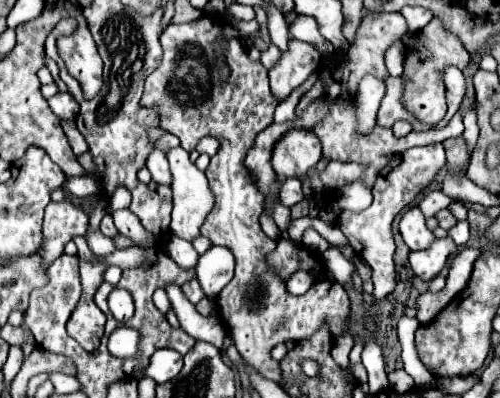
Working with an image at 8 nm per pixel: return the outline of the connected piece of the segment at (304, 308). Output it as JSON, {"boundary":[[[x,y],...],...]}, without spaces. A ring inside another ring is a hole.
{"boundary":[[[211,16],[199,18],[189,24],[169,24],[161,36],[159,36],[161,48],[163,48],[163,60],[159,68],[147,76],[145,80],[145,92],[141,98],[141,104],[147,108],[157,108],[159,112],[159,126],[165,132],[175,134],[180,140],[183,149],[191,152],[195,149],[199,140],[205,136],[215,136],[219,140],[219,152],[211,158],[209,168],[205,170],[205,176],[209,180],[209,188],[215,196],[215,206],[207,214],[207,220],[203,222],[201,234],[211,240],[211,244],[225,246],[233,252],[235,256],[235,278],[223,288],[223,292],[217,296],[217,306],[221,320],[225,326],[231,330],[231,338],[243,356],[243,360],[251,362],[265,378],[271,378],[279,382],[281,378],[281,368],[279,362],[271,360],[269,350],[275,344],[285,343],[285,340],[305,340],[313,332],[319,330],[319,326],[327,320],[329,330],[333,336],[339,336],[343,328],[343,320],[349,316],[349,296],[345,288],[337,282],[317,282],[317,290],[307,290],[303,296],[291,296],[285,288],[283,280],[277,280],[269,274],[267,266],[261,264],[265,262],[265,254],[275,248],[275,240],[271,240],[259,224],[259,216],[263,212],[263,194],[259,194],[255,180],[251,174],[247,174],[247,168],[243,164],[247,150],[253,146],[255,134],[265,130],[273,122],[273,110],[277,108],[279,100],[275,100],[275,94],[269,88],[269,78],[267,78],[267,68],[261,62],[253,62],[241,42],[241,38],[225,38],[223,34],[223,22]],[[217,42],[223,42],[223,60],[229,68],[229,76],[221,78],[219,72],[219,58],[217,58]]]}

